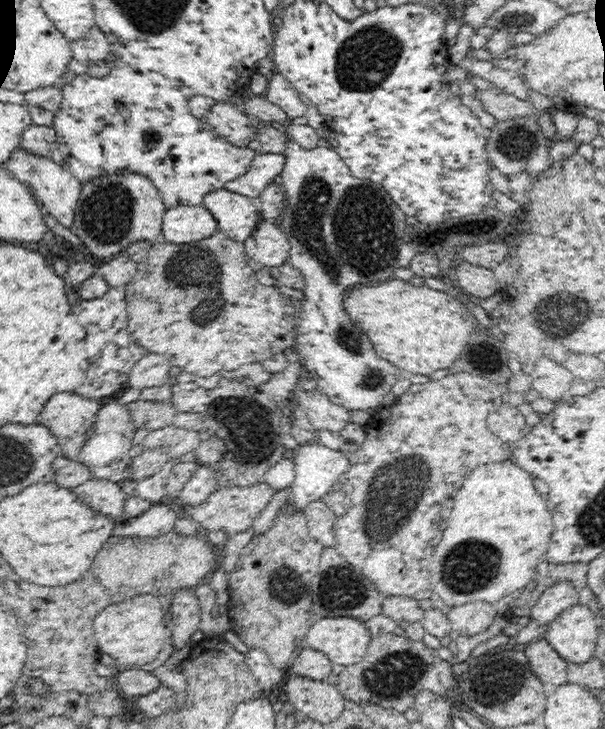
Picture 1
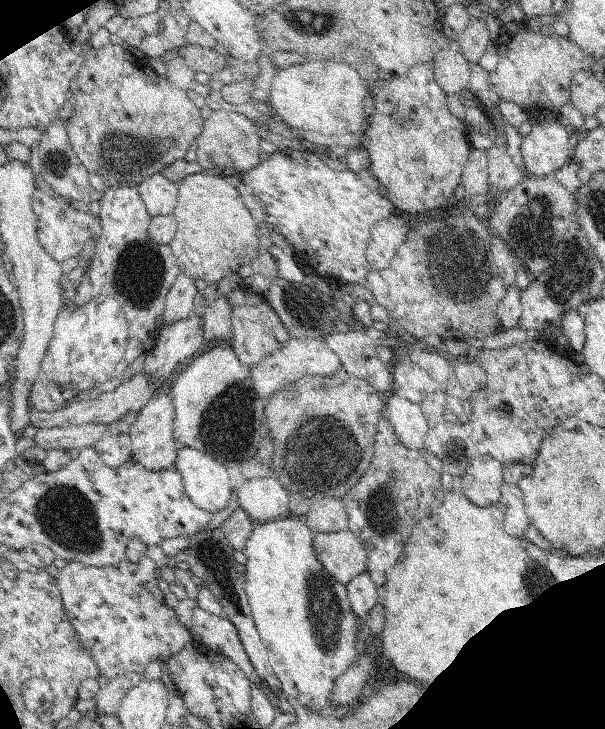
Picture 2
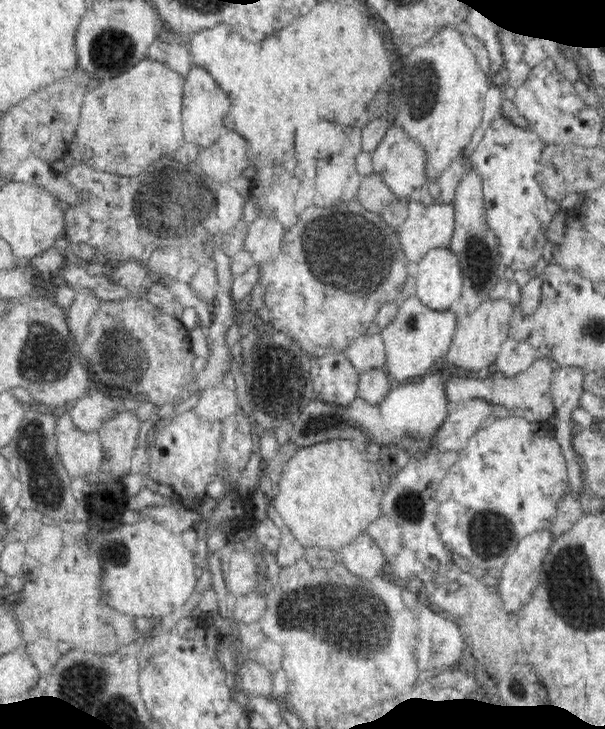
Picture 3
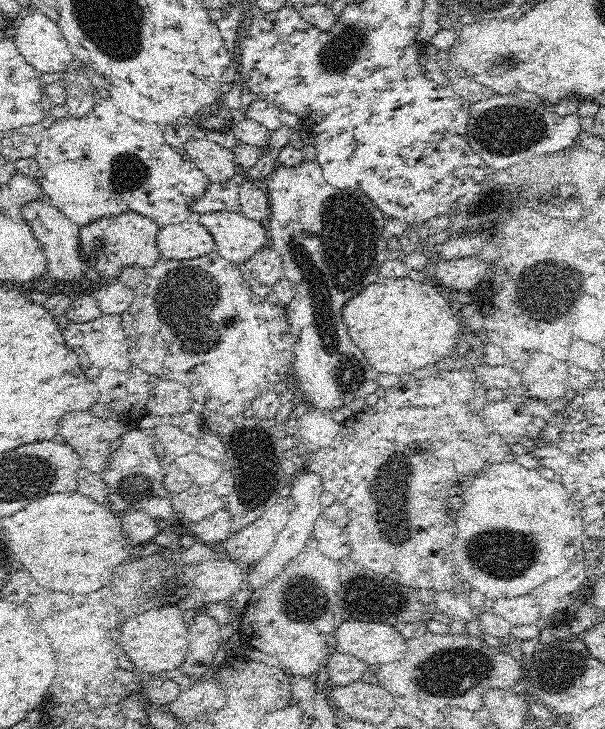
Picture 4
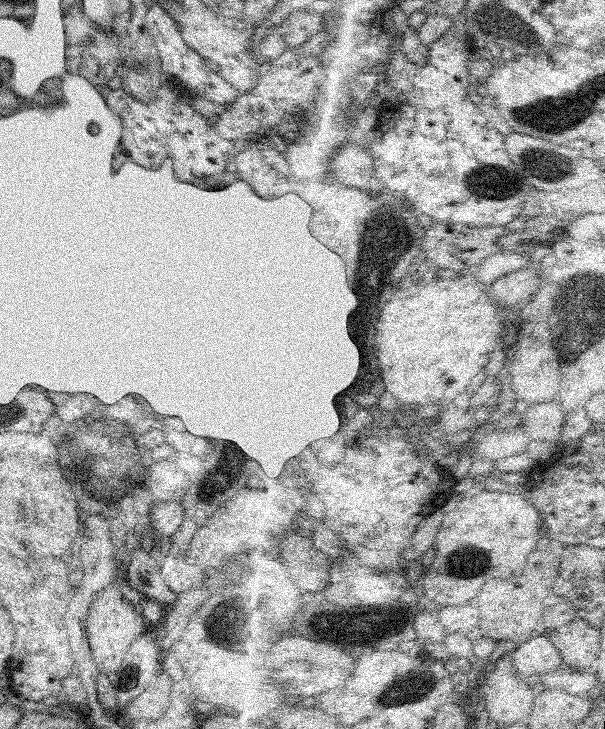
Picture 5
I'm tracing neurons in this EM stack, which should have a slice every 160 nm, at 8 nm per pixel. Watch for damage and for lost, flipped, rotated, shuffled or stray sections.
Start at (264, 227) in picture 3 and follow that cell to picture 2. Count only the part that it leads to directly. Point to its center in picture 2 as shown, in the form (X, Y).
(407, 419)

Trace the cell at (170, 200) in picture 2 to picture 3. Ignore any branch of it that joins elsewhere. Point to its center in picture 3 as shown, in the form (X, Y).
(364, 557)

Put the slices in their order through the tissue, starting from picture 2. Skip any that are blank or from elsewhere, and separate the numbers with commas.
2, 3, 5, 4, 1

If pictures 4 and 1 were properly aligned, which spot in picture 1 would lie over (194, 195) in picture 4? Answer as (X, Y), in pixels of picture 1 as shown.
(213, 176)

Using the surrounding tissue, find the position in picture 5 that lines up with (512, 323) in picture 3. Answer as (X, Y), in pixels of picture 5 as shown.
(281, 172)

